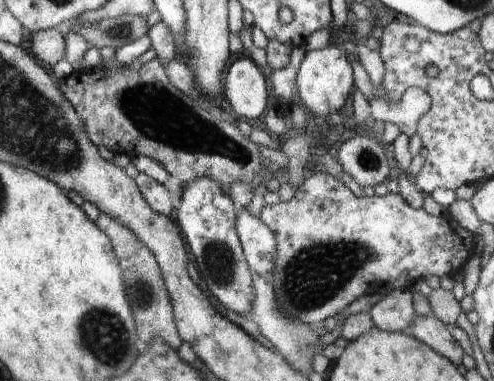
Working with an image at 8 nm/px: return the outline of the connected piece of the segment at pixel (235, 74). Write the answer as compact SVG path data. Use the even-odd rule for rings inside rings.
M250 58L237 60L224 78L226 106L241 118L258 124L270 104L268 73Z

